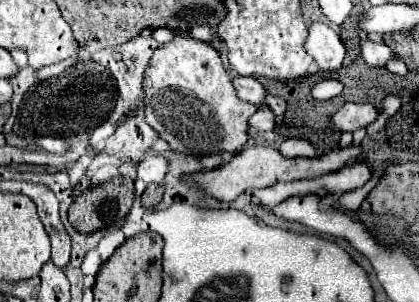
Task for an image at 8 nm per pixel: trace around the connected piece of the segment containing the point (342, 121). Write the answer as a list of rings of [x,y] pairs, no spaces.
[[[344,104],[332,118],[332,124],[340,128],[340,132],[354,132],[358,128],[366,128],[378,116],[378,110],[372,104]]]

